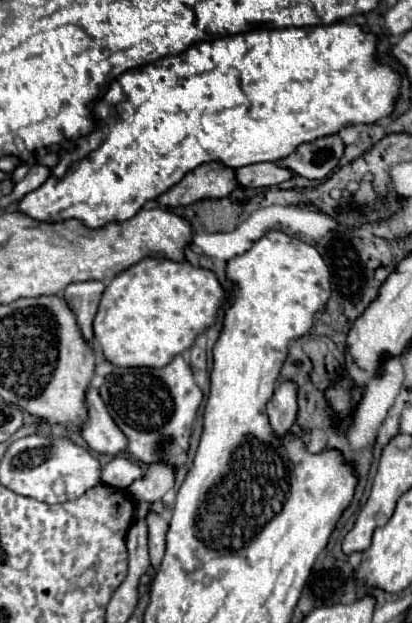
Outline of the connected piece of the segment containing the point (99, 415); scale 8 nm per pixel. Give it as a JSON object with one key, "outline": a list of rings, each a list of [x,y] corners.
{"outline":[[[95,386],[87,388],[85,404],[87,404],[87,420],[79,428],[79,434],[85,438],[85,442],[99,454],[115,456],[121,450],[125,450],[127,448],[125,434],[117,430],[117,424],[105,410],[105,404],[101,402],[99,390]]]}

